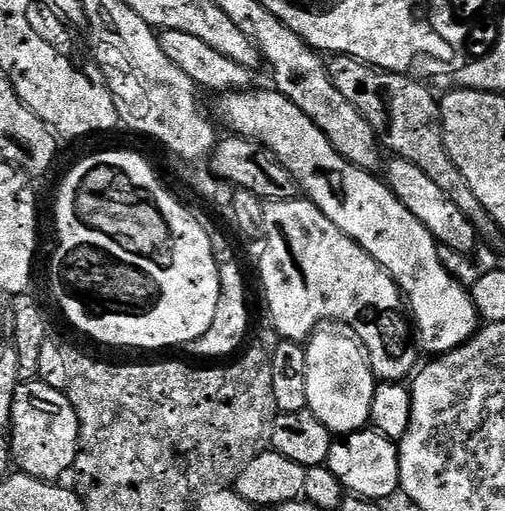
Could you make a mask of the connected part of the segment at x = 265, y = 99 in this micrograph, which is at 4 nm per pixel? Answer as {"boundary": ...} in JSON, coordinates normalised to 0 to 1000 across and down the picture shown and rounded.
{"boundary":[[[541,172],[503,174],[442,182],[434,190],[440,194],[432,200],[430,237],[440,237],[457,264],[499,270],[543,301],[582,348],[588,370],[606,378],[600,382],[610,393],[772,534],[808,601],[824,648],[826,683],[851,693],[844,697],[885,693],[947,652],[950,624],[931,569],[879,532],[867,501],[869,479],[855,454],[792,399],[754,346],[681,313],[681,305],[657,290],[642,258],[634,258],[570,188]]]}

